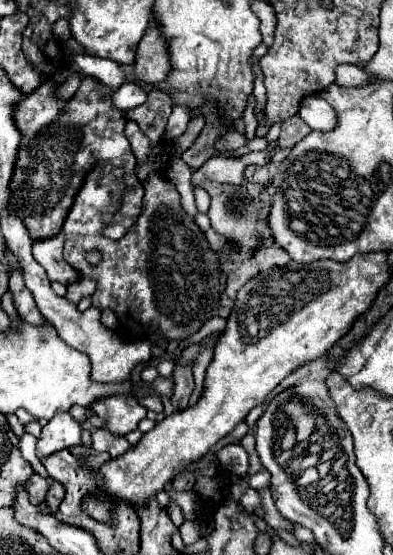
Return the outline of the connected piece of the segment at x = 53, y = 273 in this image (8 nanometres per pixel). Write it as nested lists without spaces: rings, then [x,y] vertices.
[[[55,234],[51,238],[33,240],[33,258],[45,268],[49,280],[57,280],[61,284],[77,282],[77,272],[63,260],[63,234]]]

